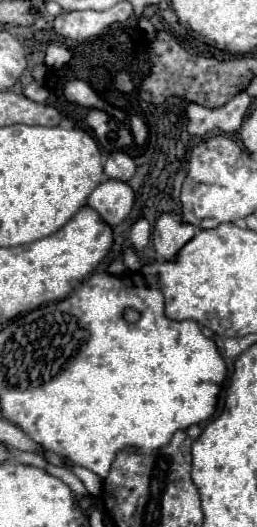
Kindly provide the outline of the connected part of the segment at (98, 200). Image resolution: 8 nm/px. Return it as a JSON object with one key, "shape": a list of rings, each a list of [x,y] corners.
{"shape":[[[107,180],[99,184],[87,198],[87,206],[93,208],[105,224],[111,228],[119,226],[133,208],[133,190],[127,182]]]}

